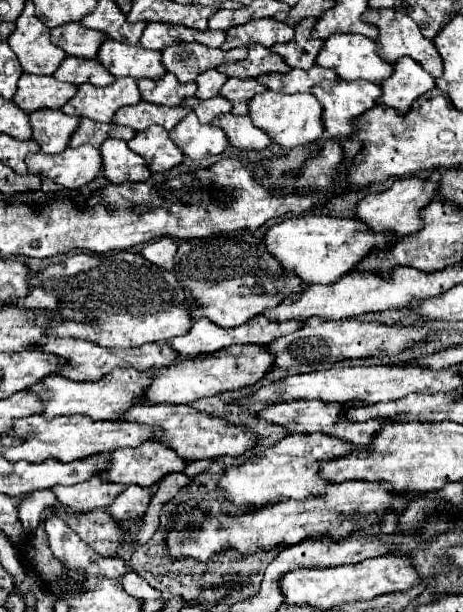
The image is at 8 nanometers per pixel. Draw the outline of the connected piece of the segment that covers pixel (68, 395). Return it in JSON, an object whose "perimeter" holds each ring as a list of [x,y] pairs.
{"perimeter":[[[113,369],[113,373],[103,375],[99,381],[85,381],[75,383],[61,375],[49,375],[41,381],[37,381],[27,391],[37,395],[43,403],[43,417],[53,419],[57,415],[89,415],[91,419],[117,419],[123,411],[127,411],[133,403],[139,403],[143,391],[151,383],[151,377],[147,371],[135,371],[135,369]]]}

